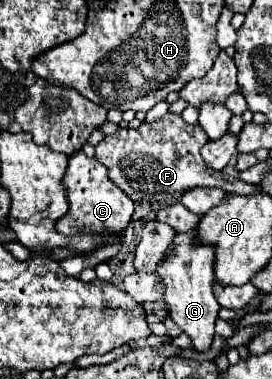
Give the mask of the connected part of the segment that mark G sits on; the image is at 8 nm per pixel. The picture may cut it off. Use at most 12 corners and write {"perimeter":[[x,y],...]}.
{"perimeter":[[175,235],[157,273],[167,317],[209,351],[221,305],[213,249]]}

